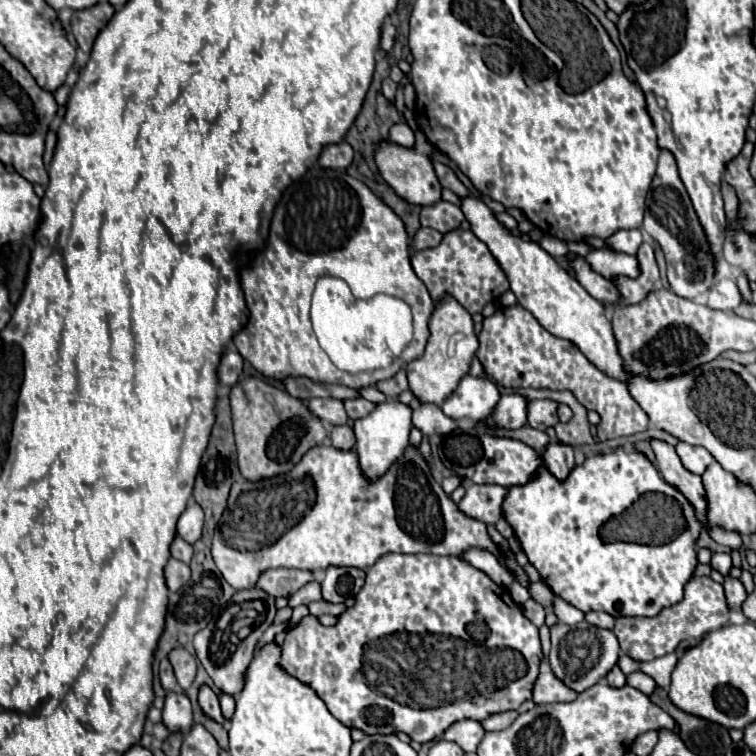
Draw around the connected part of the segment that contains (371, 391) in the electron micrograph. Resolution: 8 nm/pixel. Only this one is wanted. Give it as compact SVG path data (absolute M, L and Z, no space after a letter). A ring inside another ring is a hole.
M369 386L367 388L362 388L358 390L359 394L361 394L361 397L377 404L382 403L386 401L386 396L377 390L374 386Z

